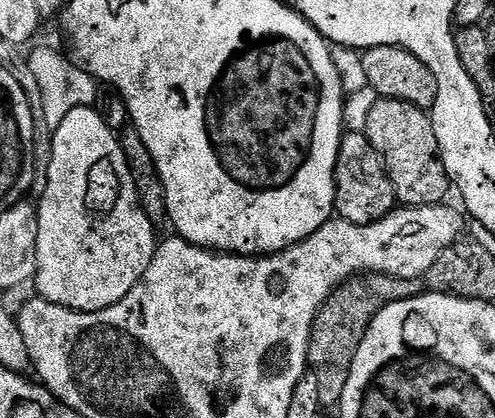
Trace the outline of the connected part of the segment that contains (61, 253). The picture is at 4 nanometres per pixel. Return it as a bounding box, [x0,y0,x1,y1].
[34,106,158,311]

